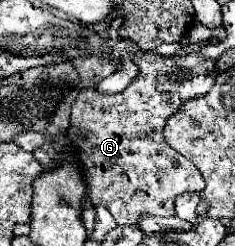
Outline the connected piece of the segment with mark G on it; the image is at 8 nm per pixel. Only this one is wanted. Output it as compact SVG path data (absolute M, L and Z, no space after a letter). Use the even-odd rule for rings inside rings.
M132 52L134 64L140 68L140 74L130 86L120 94L98 94L94 88L82 90L70 118L70 146L78 154L78 164L82 168L84 184L88 186L86 200L92 206L106 206L114 216L116 224L130 226L136 224L138 218L144 216L174 216L174 200L182 192L202 192L204 178L182 154L170 148L164 140L164 124L170 114L176 114L180 106L190 98L206 96L214 78L218 76L214 62L204 58L200 52L192 52L188 56L158 56L154 52Z

